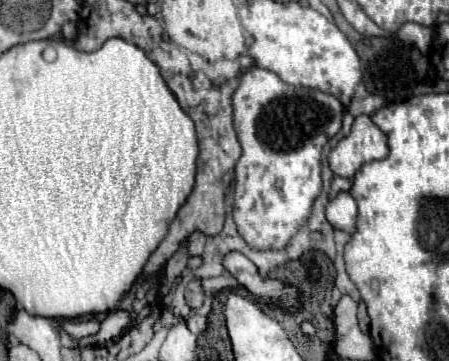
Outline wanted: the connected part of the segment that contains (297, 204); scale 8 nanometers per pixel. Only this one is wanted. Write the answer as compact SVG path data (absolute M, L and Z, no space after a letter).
M252 66L248 68L232 96L234 128L242 144L242 156L236 164L236 194L234 194L234 222L240 236L252 248L284 248L296 230L308 220L310 206L322 188L320 152L322 146L342 126L344 106L338 98L320 90L292 86L280 80L278 74Z

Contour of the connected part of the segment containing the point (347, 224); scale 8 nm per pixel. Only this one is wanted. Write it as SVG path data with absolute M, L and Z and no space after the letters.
M340 192L336 198L330 200L330 204L326 206L326 220L338 228L344 230L348 234L354 232L354 220L358 214L358 206L356 200L350 194Z

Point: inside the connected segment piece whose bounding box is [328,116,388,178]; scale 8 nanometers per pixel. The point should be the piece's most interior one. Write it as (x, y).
(365, 143)

